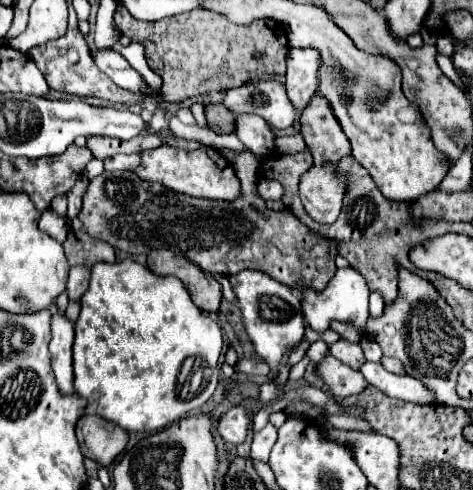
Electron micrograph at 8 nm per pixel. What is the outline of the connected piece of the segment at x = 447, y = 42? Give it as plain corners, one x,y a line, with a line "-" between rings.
440,35
438,41
436,41
436,49
438,49
438,53
442,53
442,55
446,55
446,57
452,59
452,53
454,53
454,39
452,39
450,35

